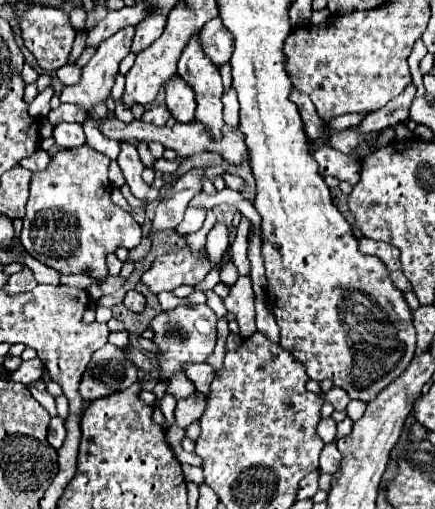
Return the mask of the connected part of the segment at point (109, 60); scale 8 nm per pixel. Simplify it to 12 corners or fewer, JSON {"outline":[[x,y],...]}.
{"outline":[[136,25],[98,45],[80,83],[64,87],[62,103],[90,111],[106,101],[118,63],[130,53]]}

